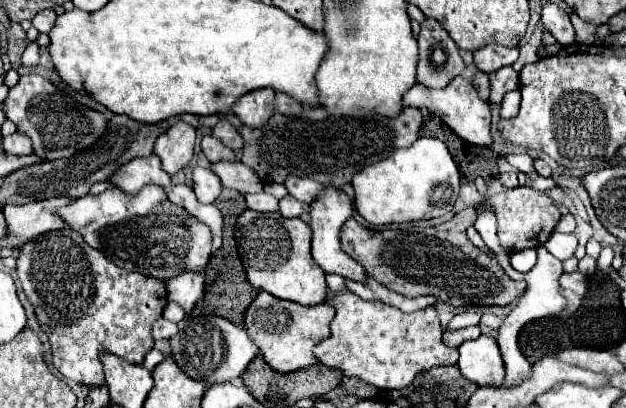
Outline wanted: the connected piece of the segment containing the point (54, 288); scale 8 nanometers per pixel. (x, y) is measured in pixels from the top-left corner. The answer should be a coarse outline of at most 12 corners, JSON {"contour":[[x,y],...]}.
{"contour":[[70,227],[28,241],[18,279],[66,379],[100,351],[142,363],[166,283]]}

